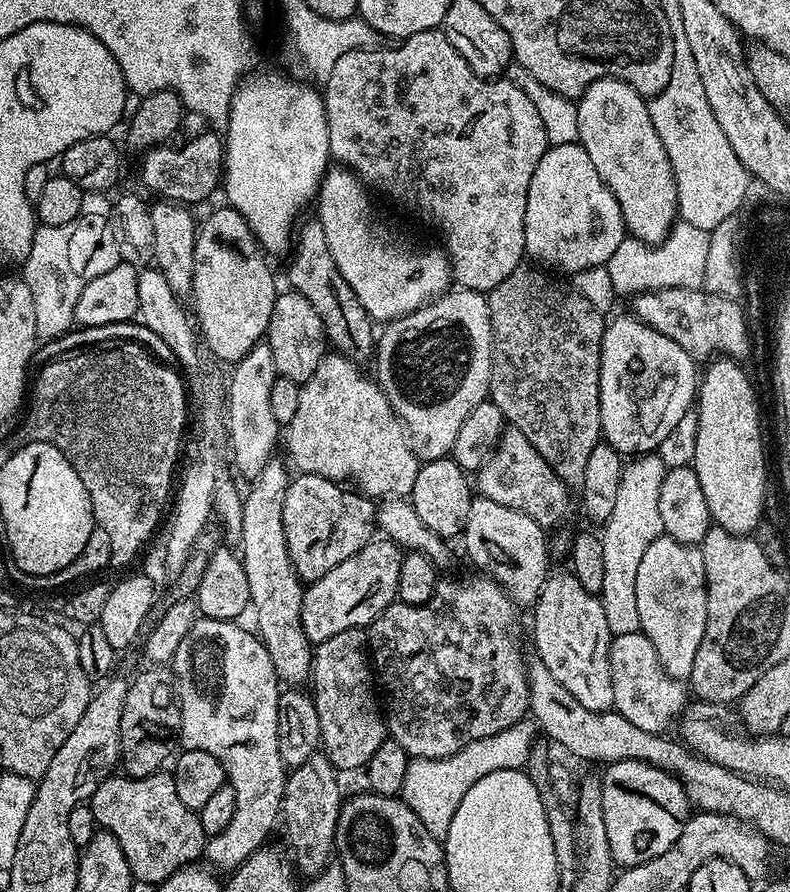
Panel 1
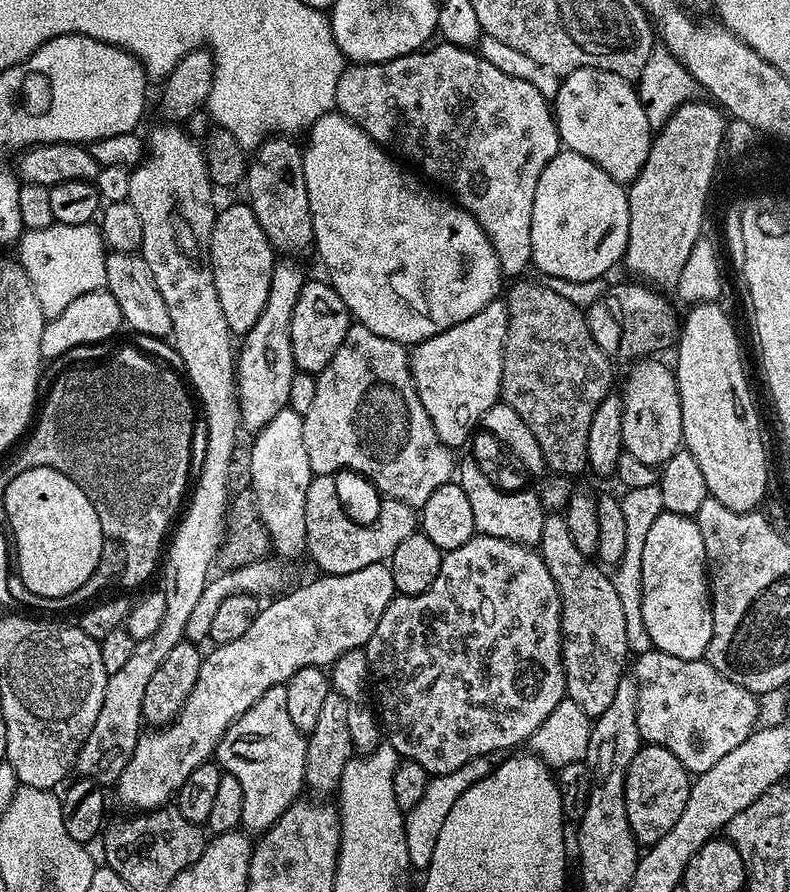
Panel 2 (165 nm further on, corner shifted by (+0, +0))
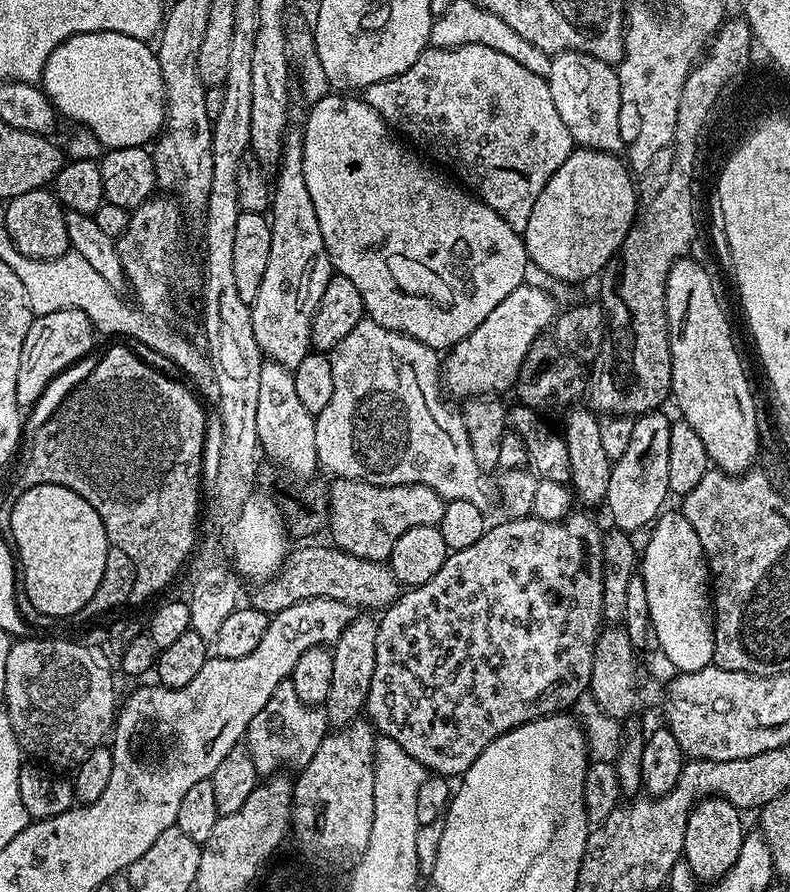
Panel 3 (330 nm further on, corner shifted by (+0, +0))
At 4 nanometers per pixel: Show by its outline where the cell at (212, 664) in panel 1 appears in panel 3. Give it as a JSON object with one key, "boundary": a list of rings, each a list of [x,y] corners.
{"boundary":[[[286,679],[277,686],[274,694],[270,694],[270,702],[254,714],[246,733],[246,746],[250,750],[250,758],[254,758],[257,773],[267,778],[288,770],[284,768],[305,768],[314,754],[318,754],[318,746],[322,746],[329,731],[328,716],[323,707],[302,702],[291,679]]]}

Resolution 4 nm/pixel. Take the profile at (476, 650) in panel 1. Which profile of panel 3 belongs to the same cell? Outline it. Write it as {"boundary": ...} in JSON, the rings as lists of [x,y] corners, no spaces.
{"boundary":[[[576,510],[564,522],[546,522],[531,514],[515,518],[504,518],[501,524],[489,527],[466,550],[449,551],[442,570],[430,578],[430,582],[419,584],[417,588],[401,591],[389,608],[383,609],[376,629],[378,638],[374,646],[374,678],[370,678],[370,694],[366,705],[366,716],[379,735],[394,738],[414,762],[422,762],[429,772],[445,778],[459,778],[465,770],[474,766],[474,758],[502,734],[514,730],[531,720],[543,716],[555,716],[571,709],[579,696],[589,691],[588,683],[594,664],[596,640],[602,631],[604,620],[602,608],[603,594],[603,554],[600,528],[584,510]]]}

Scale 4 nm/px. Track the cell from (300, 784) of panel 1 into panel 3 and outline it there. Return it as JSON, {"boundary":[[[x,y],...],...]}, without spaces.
{"boundary":[[[357,615],[342,630],[331,649],[334,658],[334,674],[330,681],[330,694],[326,694],[322,705],[328,716],[329,725],[343,726],[365,711],[370,694],[370,678],[374,678],[374,646],[378,638],[377,621],[371,620],[371,615]]]}

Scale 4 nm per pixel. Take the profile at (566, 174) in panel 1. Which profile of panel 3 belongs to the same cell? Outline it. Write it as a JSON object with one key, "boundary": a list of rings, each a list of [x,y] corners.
{"boundary":[[[577,147],[573,150],[566,162],[554,170],[542,194],[538,194],[538,202],[534,202],[534,210],[530,213],[530,222],[526,222],[526,230],[522,235],[529,261],[537,263],[554,278],[567,282],[599,277],[609,260],[620,251],[626,234],[637,219],[636,188],[632,180],[633,173],[619,155],[600,152],[596,148]]]}

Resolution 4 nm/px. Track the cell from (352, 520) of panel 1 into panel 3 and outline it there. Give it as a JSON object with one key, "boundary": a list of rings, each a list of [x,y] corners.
{"boundary":[[[361,480],[331,481],[328,490],[328,528],[332,532],[331,543],[343,552],[354,554],[354,558],[387,561],[388,555],[394,550],[394,542],[410,530],[410,526],[438,526],[442,522],[445,501],[430,486],[421,484],[399,484],[398,486],[382,486],[367,484]]]}

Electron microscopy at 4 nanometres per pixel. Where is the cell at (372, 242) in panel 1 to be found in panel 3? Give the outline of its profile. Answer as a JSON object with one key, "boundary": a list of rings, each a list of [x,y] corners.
{"boundary":[[[329,94],[315,101],[309,108],[312,109],[308,112],[308,121],[305,122],[304,128],[302,127],[302,170],[306,174],[306,190],[310,190],[310,202],[314,202],[314,214],[318,214],[318,226],[322,226],[322,238],[326,242],[333,269],[339,275],[350,278],[350,282],[354,282],[358,294],[362,294],[367,319],[378,322],[378,326],[401,332],[403,336],[414,338],[437,350],[447,350],[462,342],[462,338],[466,338],[470,330],[476,329],[482,318],[486,318],[486,314],[490,314],[490,310],[494,310],[494,306],[502,302],[502,298],[509,296],[515,288],[524,283],[523,274],[529,258],[523,235],[514,231],[499,214],[490,210],[490,206],[477,200],[463,187],[455,183],[447,184],[442,177],[435,176],[423,164],[425,161],[419,155],[411,156],[407,152],[409,149],[399,139],[390,135],[390,129],[382,117],[369,104],[365,104],[359,95]]]}

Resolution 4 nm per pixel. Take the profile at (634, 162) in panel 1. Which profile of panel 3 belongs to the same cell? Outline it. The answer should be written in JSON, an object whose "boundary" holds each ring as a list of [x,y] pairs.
{"boundary":[[[557,52],[552,56],[550,74],[546,79],[550,86],[550,98],[554,98],[554,106],[558,106],[558,114],[562,114],[566,130],[570,130],[573,141],[579,147],[613,154],[621,151],[620,83],[613,65],[585,52]]]}

